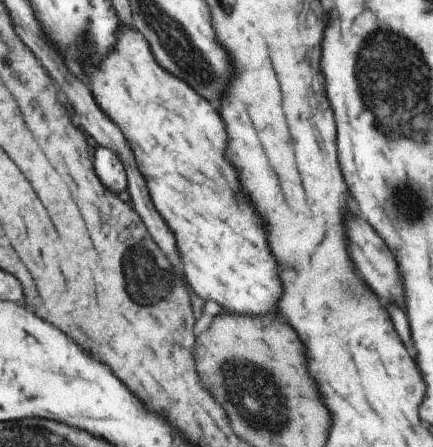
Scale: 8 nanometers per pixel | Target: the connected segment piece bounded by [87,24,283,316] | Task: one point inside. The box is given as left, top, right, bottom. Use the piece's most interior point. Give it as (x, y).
(181, 138)

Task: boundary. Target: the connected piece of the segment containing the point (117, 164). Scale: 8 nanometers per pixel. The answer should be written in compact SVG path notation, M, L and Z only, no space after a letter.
M99 148L95 154L95 170L99 178L103 178L103 184L109 190L115 190L115 194L127 190L127 172L119 156L109 148Z

